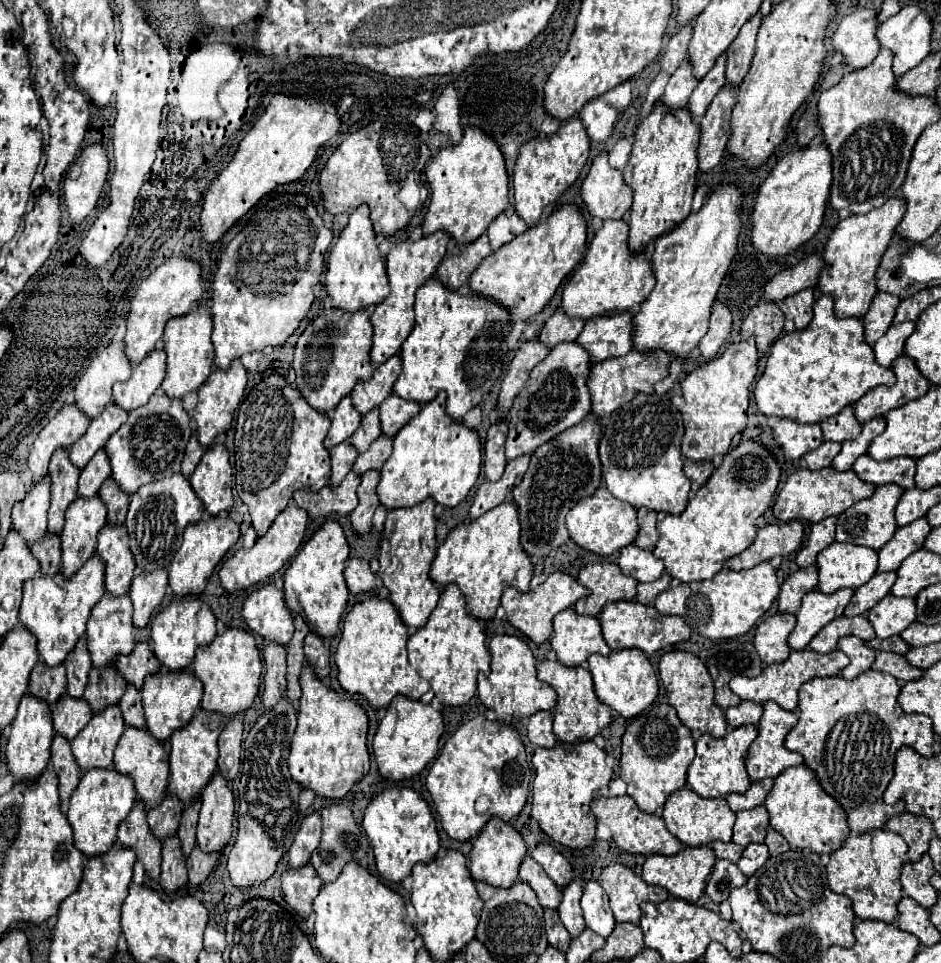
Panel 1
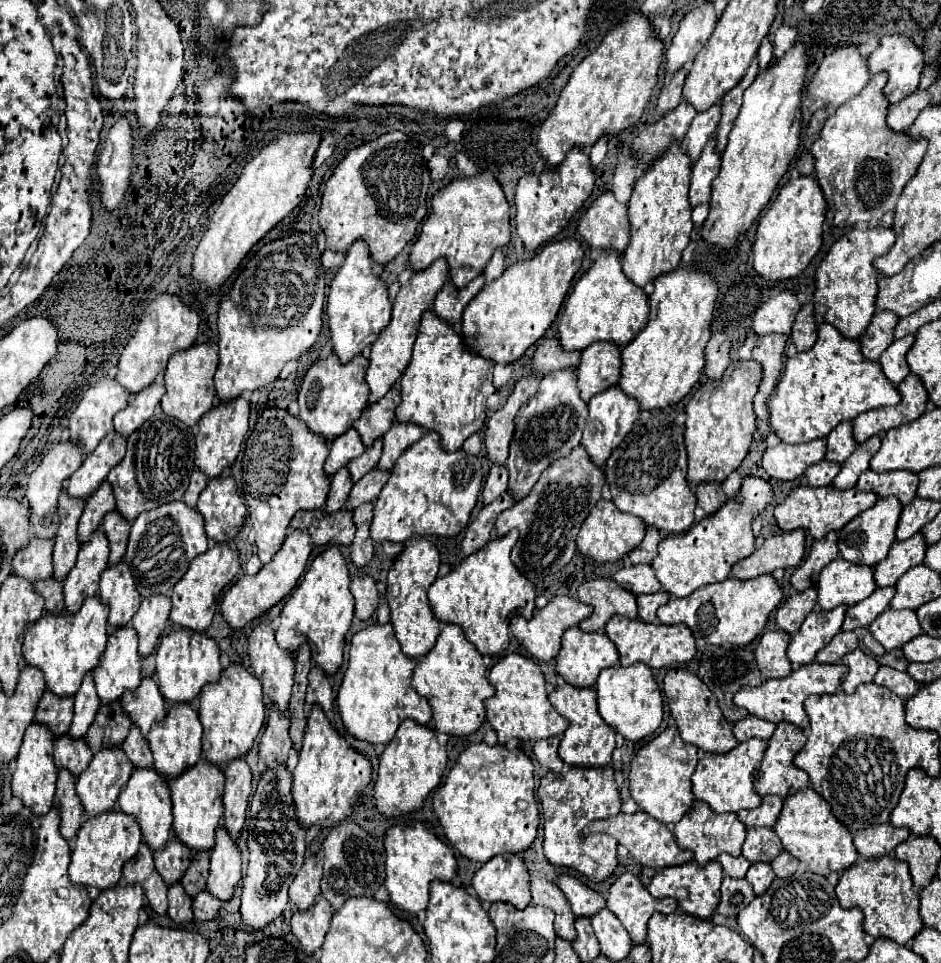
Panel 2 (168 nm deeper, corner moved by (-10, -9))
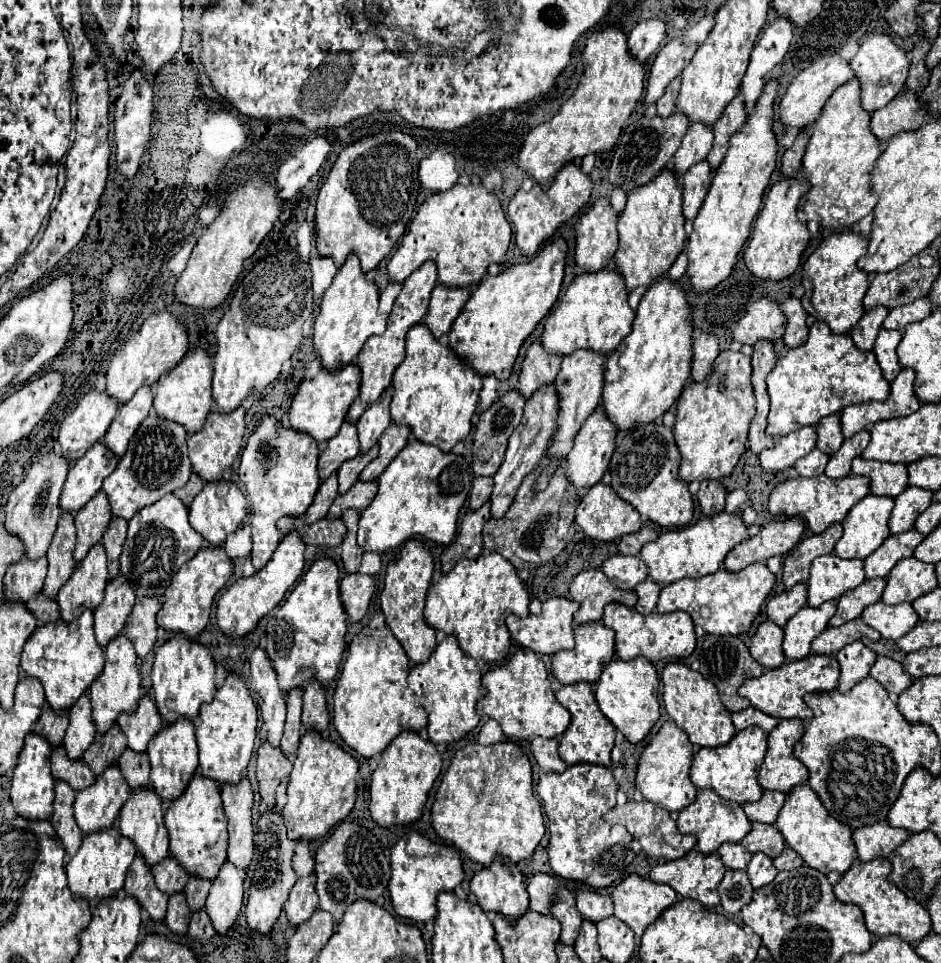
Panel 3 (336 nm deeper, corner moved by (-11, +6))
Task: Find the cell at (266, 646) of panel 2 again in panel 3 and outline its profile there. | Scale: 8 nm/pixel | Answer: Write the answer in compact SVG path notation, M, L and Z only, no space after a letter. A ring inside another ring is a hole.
M256 647L250 655L250 677L250 689L258 699L258 707L264 719L266 739L272 745L280 745L286 721L286 695L280 689L276 669L272 669L272 661L262 647Z

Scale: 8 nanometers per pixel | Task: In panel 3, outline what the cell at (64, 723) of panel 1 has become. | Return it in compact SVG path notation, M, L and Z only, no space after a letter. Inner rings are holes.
M62 745L52 749L52 775L54 775L54 779L68 781L74 791L84 789L84 787L92 785L92 781L94 781L94 773L90 771L88 763L84 759L72 761L66 755L66 749Z

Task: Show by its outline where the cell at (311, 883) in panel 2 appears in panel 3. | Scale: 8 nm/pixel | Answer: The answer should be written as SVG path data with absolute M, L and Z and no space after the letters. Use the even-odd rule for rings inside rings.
M312 871L306 877L298 877L294 883L288 901L284 905L284 911L288 915L290 925L300 925L306 919L312 917L312 913L318 909L318 897L316 897L316 873Z

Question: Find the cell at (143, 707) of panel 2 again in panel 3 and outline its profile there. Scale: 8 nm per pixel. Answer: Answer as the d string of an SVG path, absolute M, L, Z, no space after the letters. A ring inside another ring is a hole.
M144 695L138 701L134 713L120 713L118 725L128 737L128 747L136 751L144 751L156 729L160 731L162 721L160 721L160 713L156 713L156 703L152 701L152 697Z

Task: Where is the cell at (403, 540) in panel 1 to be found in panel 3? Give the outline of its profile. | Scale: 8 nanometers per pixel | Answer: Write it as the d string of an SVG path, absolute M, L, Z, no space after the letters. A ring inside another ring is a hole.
M410 539L404 543L400 557L396 563L388 563L386 579L384 579L384 591L380 595L382 611L386 615L386 625L392 629L396 639L402 643L404 651L408 653L410 661L422 663L430 657L430 653L436 647L436 631L430 629L430 625L424 621L424 597L430 587L434 571L434 559L430 549L424 547L422 541Z

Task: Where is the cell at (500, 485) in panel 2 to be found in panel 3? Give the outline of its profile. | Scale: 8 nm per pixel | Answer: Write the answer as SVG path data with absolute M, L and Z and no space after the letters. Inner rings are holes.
M476 477L470 491L470 509L478 509L484 501L490 499L492 477Z

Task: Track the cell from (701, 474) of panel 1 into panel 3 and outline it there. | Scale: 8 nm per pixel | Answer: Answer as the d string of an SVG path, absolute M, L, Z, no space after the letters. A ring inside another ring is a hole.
M702 481L698 491L698 503L704 515L716 515L724 509L726 489L718 481Z

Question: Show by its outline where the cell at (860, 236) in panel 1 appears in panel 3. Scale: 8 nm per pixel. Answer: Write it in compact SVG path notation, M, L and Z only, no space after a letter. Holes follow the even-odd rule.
M842 229L828 235L802 267L802 285L806 287L802 305L808 315L828 323L832 333L848 333L866 311L862 299L868 291L868 273L858 267L858 259L866 253L866 247L868 235Z

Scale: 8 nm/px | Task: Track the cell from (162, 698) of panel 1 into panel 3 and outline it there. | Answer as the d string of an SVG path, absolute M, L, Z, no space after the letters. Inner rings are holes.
M176 721L176 725L164 725L156 737L152 737L150 745L148 745L148 757L152 763L152 787L156 789L156 793L166 799L172 801L176 799L188 785L190 777L196 773L196 735L194 735L194 723L192 721Z

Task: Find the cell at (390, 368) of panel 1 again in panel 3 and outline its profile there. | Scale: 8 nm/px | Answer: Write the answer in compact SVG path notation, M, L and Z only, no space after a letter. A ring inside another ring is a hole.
M388 387L378 401L374 401L356 421L358 437L360 437L360 449L366 453L372 445L376 445L382 431L392 423L390 419L390 401L392 401L392 387Z

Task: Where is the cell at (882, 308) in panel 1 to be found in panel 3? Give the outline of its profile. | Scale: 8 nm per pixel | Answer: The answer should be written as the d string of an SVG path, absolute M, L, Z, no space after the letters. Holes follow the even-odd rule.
M876 305L876 309L868 309L864 317L854 325L850 331L850 337L854 339L856 347L862 351L870 351L874 347L874 341L882 329L882 321L886 319L888 309L884 305Z

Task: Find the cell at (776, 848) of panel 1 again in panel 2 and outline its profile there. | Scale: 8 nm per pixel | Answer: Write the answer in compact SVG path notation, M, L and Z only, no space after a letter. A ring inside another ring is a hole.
M781 852L773 862L771 862L771 868L775 872L777 878L787 878L791 874L795 874L799 862L795 862L793 856L789 856L789 852Z

